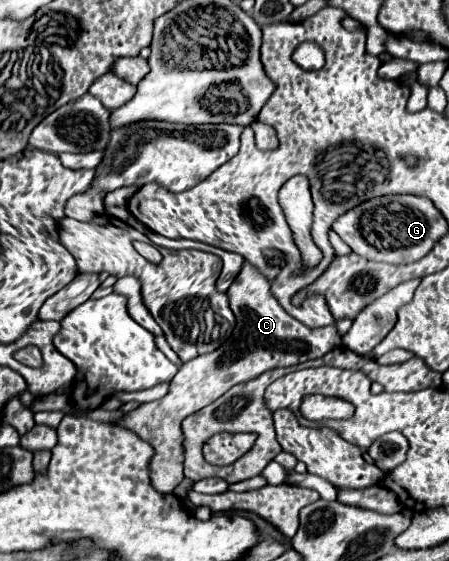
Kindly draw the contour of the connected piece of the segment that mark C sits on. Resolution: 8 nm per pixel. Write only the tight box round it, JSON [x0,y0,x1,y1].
[115,262,341,494]

